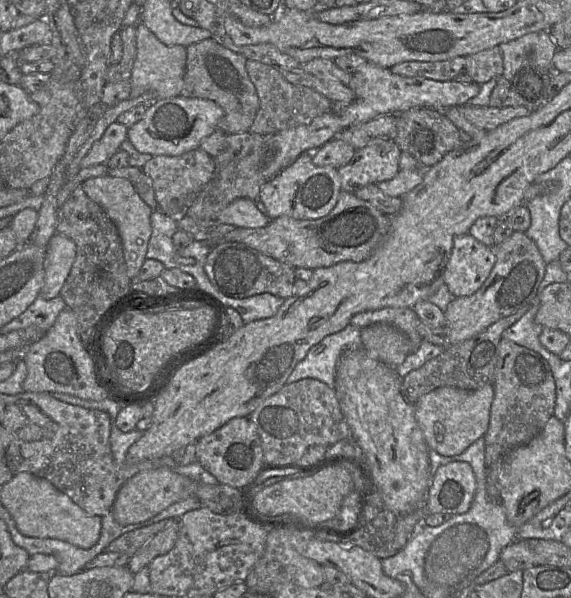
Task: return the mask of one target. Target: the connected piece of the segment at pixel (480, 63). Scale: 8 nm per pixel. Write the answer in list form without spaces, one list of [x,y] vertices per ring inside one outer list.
[[[499,46],[463,57],[466,58],[465,72],[479,85],[503,74],[503,57]]]

